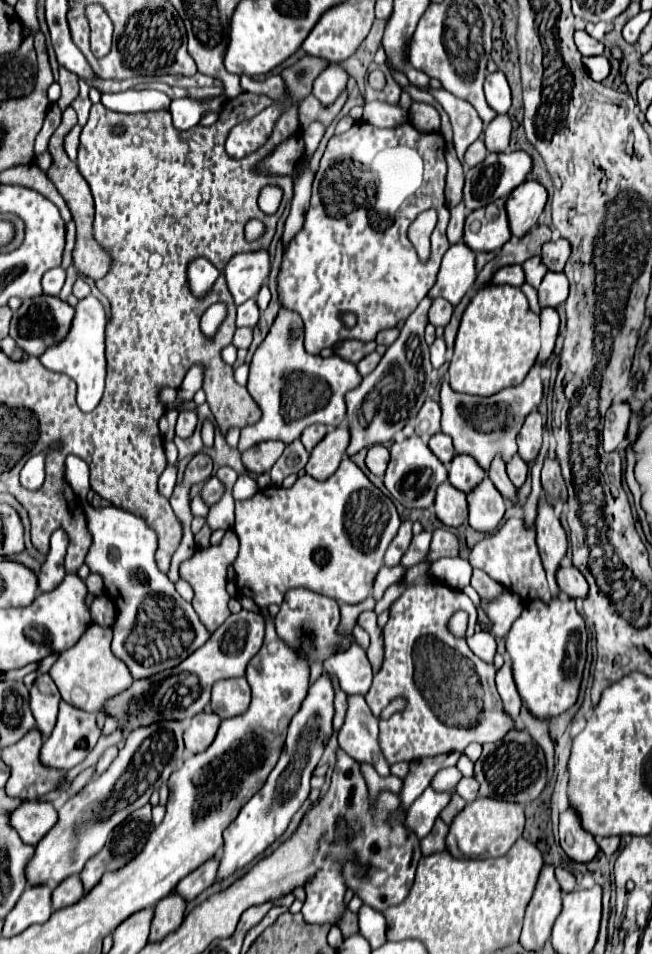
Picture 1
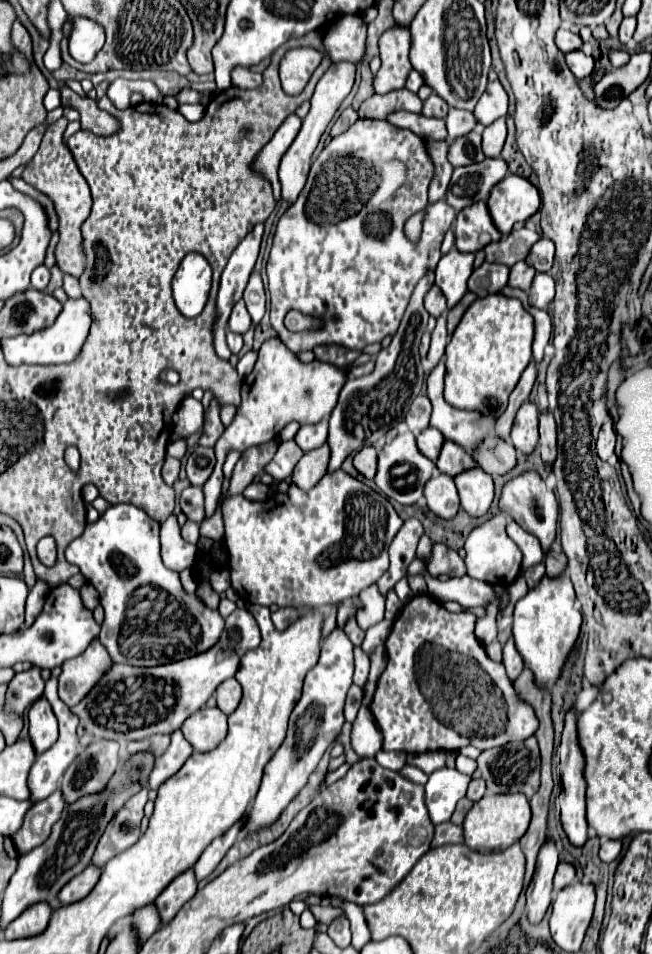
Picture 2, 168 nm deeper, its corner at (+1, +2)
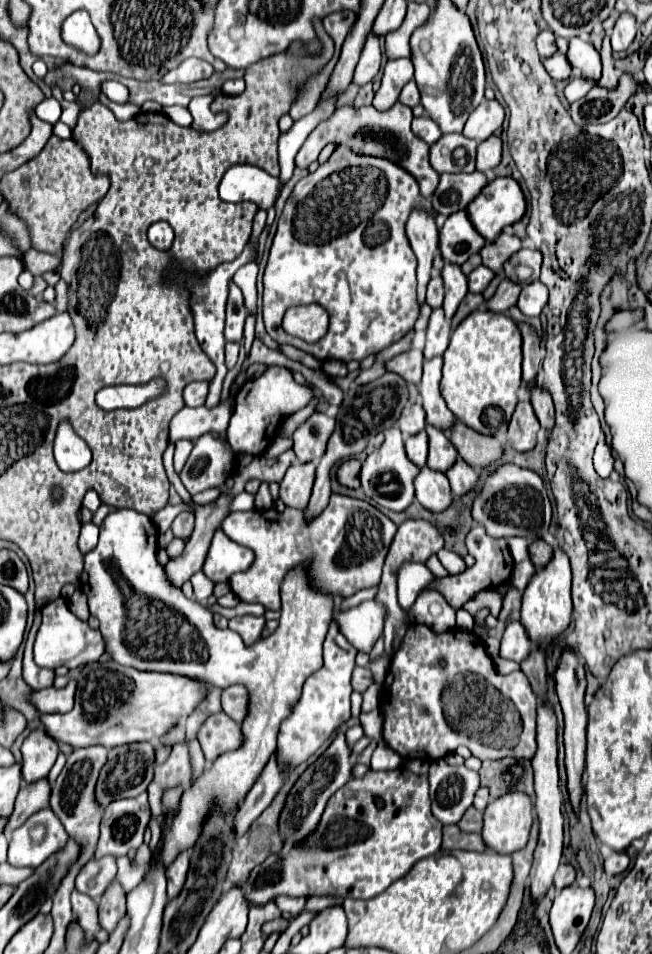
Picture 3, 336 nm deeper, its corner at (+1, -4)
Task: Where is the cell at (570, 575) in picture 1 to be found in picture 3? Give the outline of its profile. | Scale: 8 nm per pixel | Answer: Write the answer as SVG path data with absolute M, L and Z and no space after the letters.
M534 540L530 542L528 546L528 554L530 554L530 560L536 568L542 568L546 566L546 562L552 558L552 546L546 544L544 540Z

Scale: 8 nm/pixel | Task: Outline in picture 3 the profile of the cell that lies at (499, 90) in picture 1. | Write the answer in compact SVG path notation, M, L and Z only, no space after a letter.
M482 100L478 108L470 112L470 118L464 126L466 138L482 142L490 138L504 122L504 108L496 100Z

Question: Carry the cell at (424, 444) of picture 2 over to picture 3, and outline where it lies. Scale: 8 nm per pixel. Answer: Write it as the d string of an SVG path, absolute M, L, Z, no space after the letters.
M418 432L410 438L406 438L404 450L406 450L406 456L410 458L410 462L414 462L418 468L422 468L426 464L426 434Z

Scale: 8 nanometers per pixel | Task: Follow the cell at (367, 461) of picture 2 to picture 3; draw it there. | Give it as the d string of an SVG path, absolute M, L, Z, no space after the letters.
M346 460L340 464L340 468L336 470L336 480L346 486L346 488L360 488L358 482L358 474L360 474L360 460Z

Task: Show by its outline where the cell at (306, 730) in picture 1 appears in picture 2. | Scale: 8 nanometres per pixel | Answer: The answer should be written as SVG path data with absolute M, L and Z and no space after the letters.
M336 628L322 642L318 664L306 674L302 698L298 700L298 704L294 706L290 714L288 734L282 746L278 748L278 752L268 762L264 776L262 776L262 786L258 790L258 796L254 798L250 810L244 816L244 826L242 826L244 836L252 836L260 830L270 828L282 816L288 804L298 796L298 792L306 786L308 776L318 766L322 754L340 734L340 728L344 724L342 708L344 708L346 692L352 686L352 672L354 672L352 642L344 634L344 630Z

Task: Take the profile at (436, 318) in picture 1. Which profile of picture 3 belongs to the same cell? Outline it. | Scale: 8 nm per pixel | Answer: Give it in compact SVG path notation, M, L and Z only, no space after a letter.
M436 274L436 276L432 276L432 280L430 280L430 284L428 284L426 302L428 302L432 308L440 308L440 306L442 306L442 300L444 300L444 282L442 282L442 276Z

